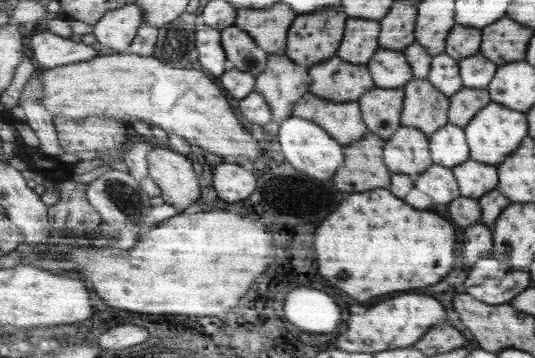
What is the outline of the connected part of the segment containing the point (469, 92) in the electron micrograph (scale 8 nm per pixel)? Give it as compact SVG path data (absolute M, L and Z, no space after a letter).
M462 87L456 95L448 97L448 101L451 101L448 103L448 121L451 125L464 128L478 111L491 103L491 97L488 89Z

